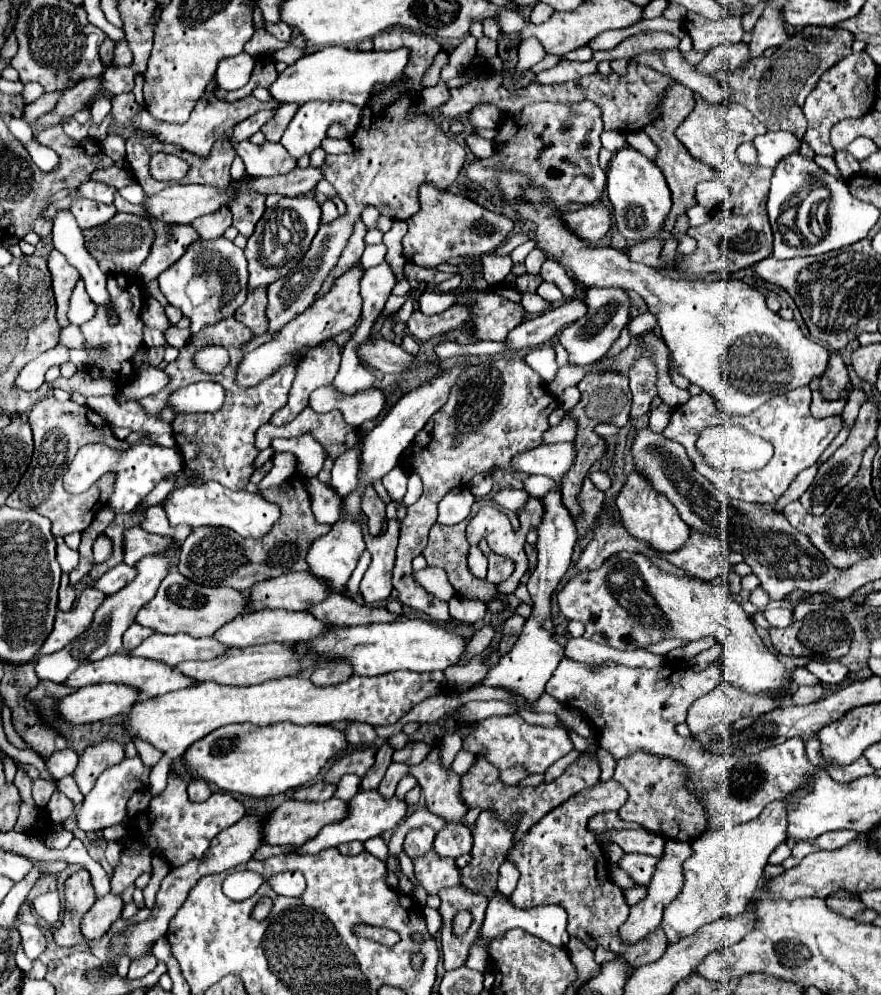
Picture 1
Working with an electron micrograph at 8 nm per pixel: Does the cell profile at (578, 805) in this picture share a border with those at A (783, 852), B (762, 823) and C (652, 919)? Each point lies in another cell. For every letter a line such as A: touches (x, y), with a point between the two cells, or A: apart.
A: apart
B: touches (664, 934)
C: touches (636, 939)

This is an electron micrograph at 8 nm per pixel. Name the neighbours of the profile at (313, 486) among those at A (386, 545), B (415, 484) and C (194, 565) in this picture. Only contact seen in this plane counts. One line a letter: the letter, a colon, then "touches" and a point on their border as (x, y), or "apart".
A: apart
B: apart
C: touches (311, 506)

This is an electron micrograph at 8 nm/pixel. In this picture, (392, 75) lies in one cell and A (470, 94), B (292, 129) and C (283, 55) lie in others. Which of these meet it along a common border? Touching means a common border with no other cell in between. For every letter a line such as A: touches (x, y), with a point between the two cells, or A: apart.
A: apart
B: touches (332, 100)
C: touches (298, 59)

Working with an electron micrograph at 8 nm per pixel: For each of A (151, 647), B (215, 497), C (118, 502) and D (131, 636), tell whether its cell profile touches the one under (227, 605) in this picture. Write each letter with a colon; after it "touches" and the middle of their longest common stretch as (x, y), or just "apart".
A: touches (182, 632)
B: apart
C: apart
D: touches (144, 626)

